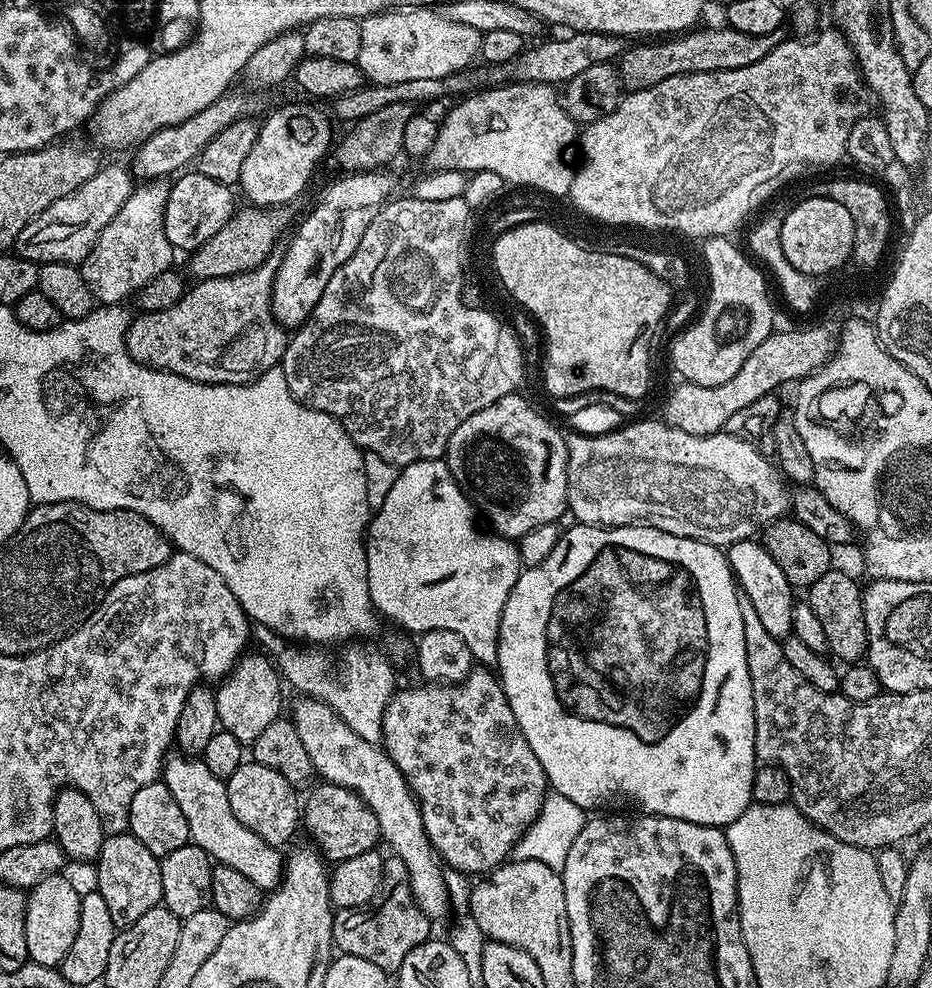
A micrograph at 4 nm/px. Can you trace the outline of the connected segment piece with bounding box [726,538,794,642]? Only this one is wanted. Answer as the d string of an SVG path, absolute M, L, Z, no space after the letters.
M756 538L739 540L727 545L726 555L728 565L732 567L732 575L736 577L739 591L746 598L750 598L750 606L754 606L754 611L758 614L766 634L770 634L775 640L781 642L787 640L792 635L794 589L786 578L786 574L782 574L778 562L770 558L763 543Z

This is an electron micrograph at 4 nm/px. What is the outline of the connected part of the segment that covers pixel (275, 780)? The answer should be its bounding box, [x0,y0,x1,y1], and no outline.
[226,762,302,849]

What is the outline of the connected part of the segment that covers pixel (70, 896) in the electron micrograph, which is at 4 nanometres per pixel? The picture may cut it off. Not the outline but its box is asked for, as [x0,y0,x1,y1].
[26,874,81,968]

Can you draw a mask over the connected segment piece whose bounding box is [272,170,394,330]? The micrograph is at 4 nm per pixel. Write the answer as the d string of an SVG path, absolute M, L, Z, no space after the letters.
M388 170L349 172L337 177L297 228L284 257L279 257L272 287L272 313L286 330L295 330L306 323L334 270L341 268L350 254L358 250L366 226L393 199L392 176Z

